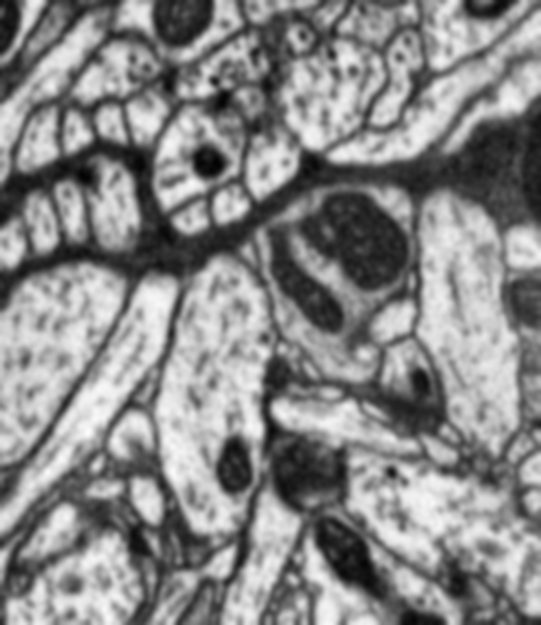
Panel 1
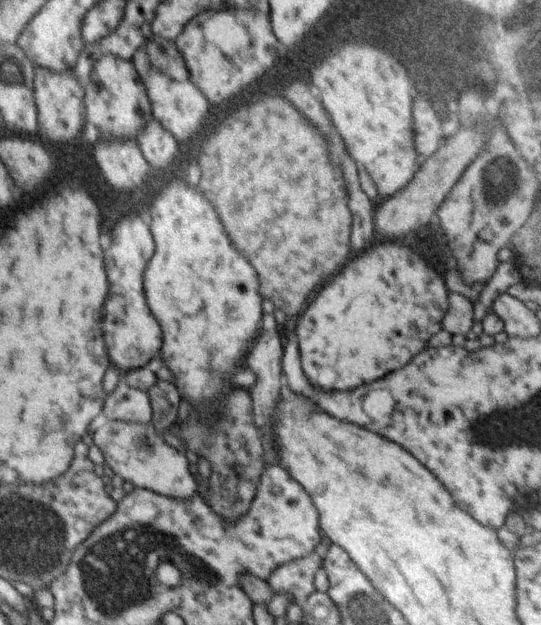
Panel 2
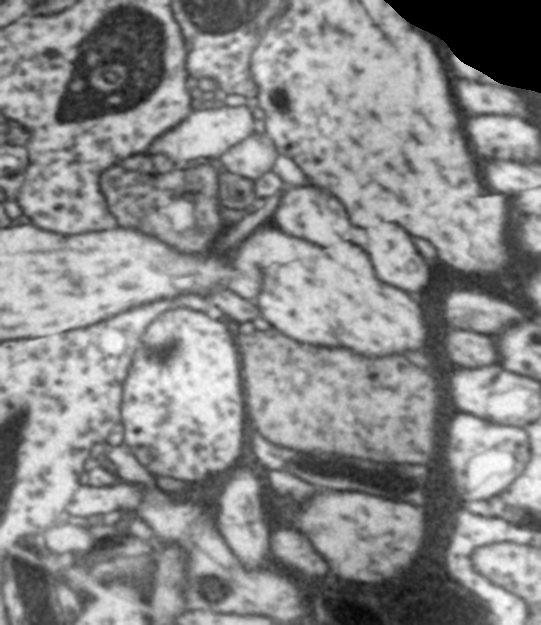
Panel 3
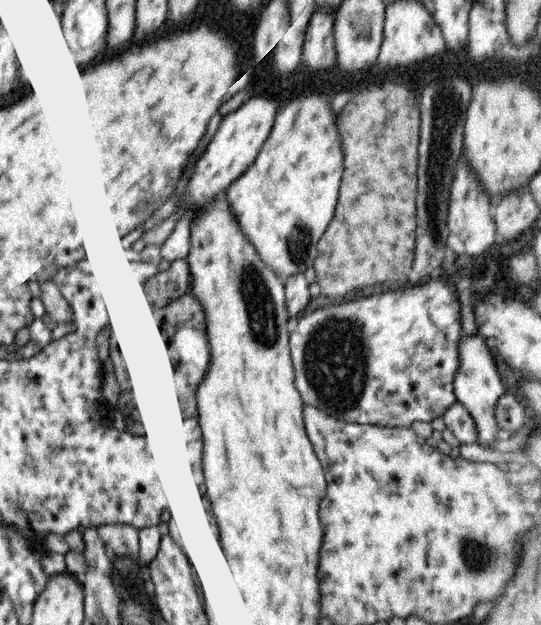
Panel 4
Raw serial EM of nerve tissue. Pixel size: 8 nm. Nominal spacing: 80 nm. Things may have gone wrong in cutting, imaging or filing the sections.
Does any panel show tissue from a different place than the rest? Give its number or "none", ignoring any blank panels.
none

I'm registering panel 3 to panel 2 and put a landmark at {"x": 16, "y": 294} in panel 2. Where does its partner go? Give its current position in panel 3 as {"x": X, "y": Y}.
{"x": 409, "y": 147}

